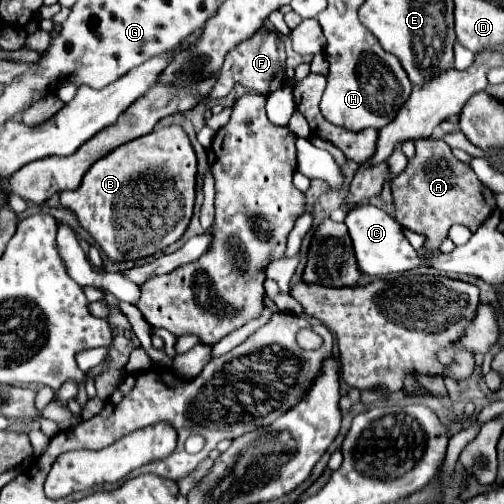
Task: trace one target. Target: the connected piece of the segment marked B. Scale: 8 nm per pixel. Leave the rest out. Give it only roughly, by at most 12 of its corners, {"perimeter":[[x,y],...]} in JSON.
{"perimeter":[[180,125],[98,159],[62,191],[108,259],[172,245],[194,207]]}

